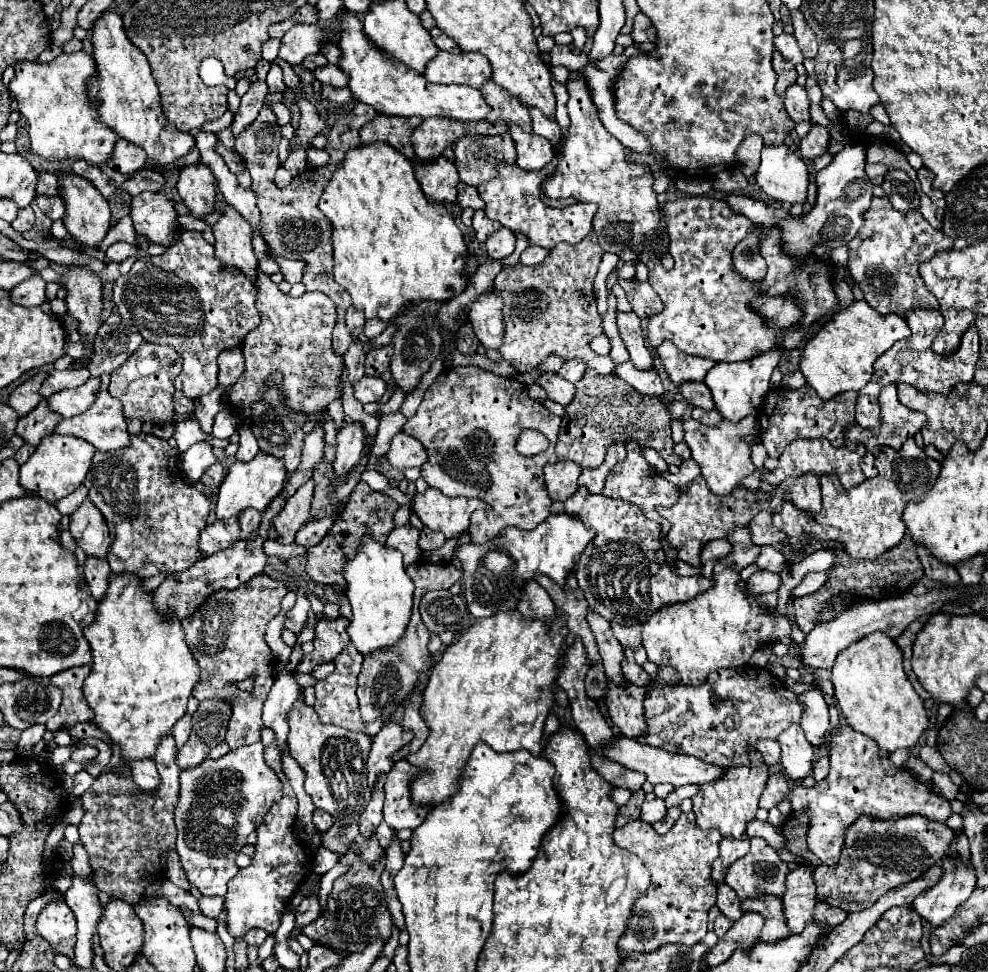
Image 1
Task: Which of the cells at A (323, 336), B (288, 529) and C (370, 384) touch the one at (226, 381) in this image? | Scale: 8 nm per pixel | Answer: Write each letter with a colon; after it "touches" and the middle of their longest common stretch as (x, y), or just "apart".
A: touches (243, 371)
B: apart
C: apart

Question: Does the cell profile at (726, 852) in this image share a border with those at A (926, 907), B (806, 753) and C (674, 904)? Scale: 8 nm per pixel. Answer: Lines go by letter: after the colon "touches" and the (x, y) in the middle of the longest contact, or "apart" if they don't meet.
A: apart
B: apart
C: touches (713, 863)

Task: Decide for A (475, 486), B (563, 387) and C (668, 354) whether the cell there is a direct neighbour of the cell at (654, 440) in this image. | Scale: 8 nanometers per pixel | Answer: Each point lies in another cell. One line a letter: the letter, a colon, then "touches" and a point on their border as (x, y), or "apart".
A: touches (556, 439)
B: touches (572, 396)
C: apart

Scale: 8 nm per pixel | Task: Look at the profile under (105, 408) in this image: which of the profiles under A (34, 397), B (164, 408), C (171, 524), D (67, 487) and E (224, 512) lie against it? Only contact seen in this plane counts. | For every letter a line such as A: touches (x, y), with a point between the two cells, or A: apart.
A: apart
B: touches (115, 397)
C: touches (117, 449)
D: touches (79, 438)
E: apart

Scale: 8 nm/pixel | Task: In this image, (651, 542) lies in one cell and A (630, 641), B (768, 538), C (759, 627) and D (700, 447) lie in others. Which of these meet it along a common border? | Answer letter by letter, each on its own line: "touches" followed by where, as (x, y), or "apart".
A: touches (625, 626)
B: apart
C: touches (678, 602)
D: apart

